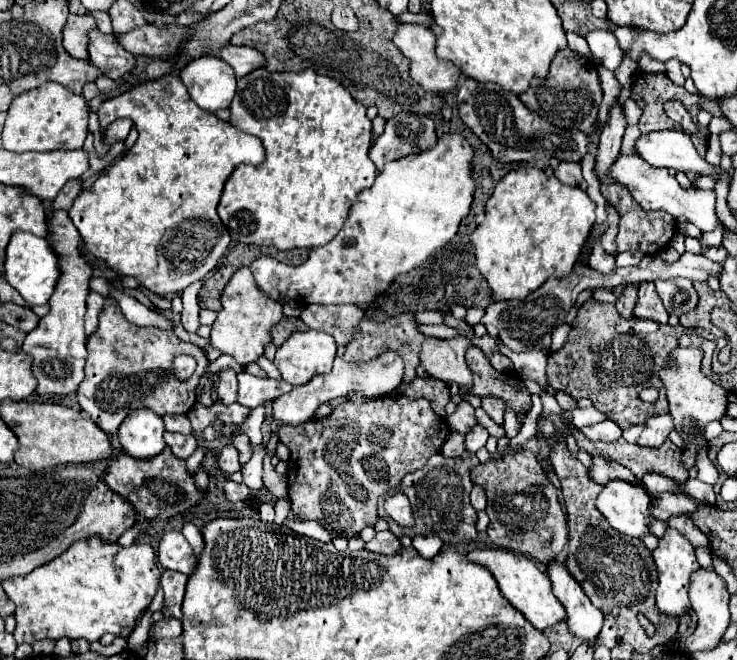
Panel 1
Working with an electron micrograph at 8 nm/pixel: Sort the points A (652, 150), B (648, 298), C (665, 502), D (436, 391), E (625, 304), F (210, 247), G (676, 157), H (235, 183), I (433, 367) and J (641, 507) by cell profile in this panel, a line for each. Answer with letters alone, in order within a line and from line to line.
A G
B
C
D
E
F
H
I
J

